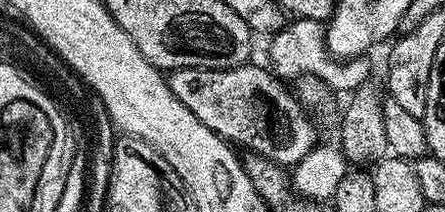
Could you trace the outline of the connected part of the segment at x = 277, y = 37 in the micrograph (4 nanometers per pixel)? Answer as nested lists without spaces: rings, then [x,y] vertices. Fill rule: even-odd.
[[[296,18],[288,21],[268,41],[270,67],[274,74],[282,80],[296,80],[303,75],[311,74],[327,83],[329,88],[335,92],[341,94],[345,90],[352,92],[370,79],[368,76],[371,72],[371,58],[360,56],[346,62],[337,61],[326,45],[325,28],[325,22],[310,18]]]

